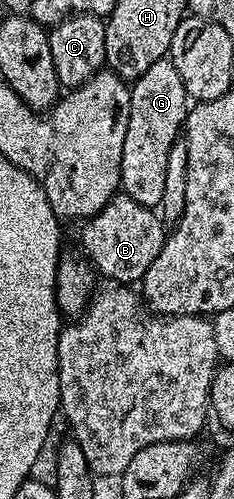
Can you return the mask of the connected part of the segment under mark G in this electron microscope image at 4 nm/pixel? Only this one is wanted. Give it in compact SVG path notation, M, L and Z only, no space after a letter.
M169 59L152 63L140 79L130 85L130 114L128 131L124 135L122 156L121 192L136 203L158 207L164 190L165 172L168 166L168 151L179 140L188 112L186 88L180 79L180 71Z

